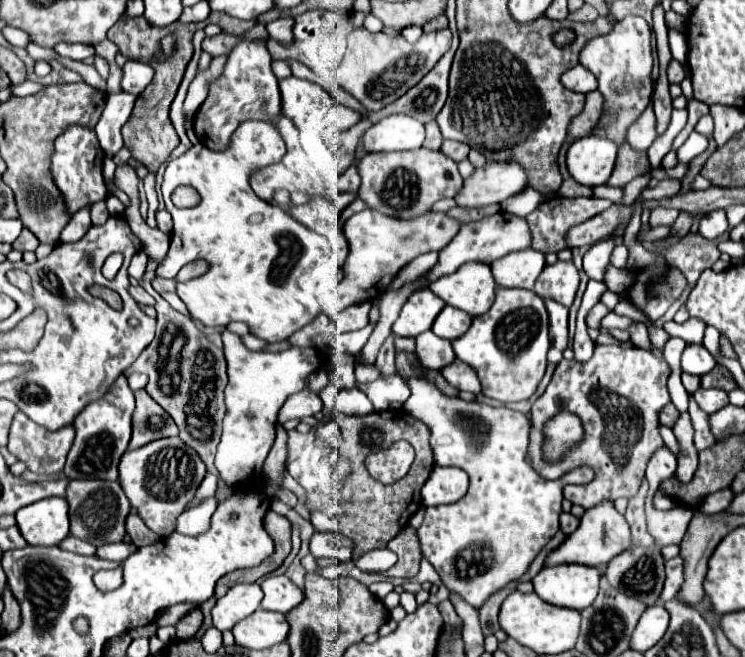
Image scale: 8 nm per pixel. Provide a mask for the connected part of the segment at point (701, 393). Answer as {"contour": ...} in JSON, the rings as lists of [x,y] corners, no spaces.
{"contour":[[[698,388],[694,394],[694,400],[696,404],[706,412],[706,414],[714,414],[716,410],[724,408],[728,404],[728,394],[724,390],[718,390],[718,388]]]}

